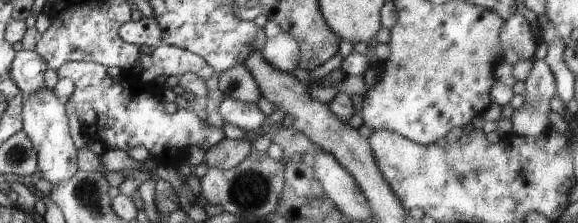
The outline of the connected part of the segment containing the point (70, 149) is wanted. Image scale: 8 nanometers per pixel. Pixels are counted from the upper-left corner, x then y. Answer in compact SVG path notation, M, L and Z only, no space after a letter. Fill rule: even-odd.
M52 88L26 96L22 115L24 116L24 133L32 142L37 155L37 170L53 186L68 182L78 171L78 149L70 133L66 107L53 92Z

